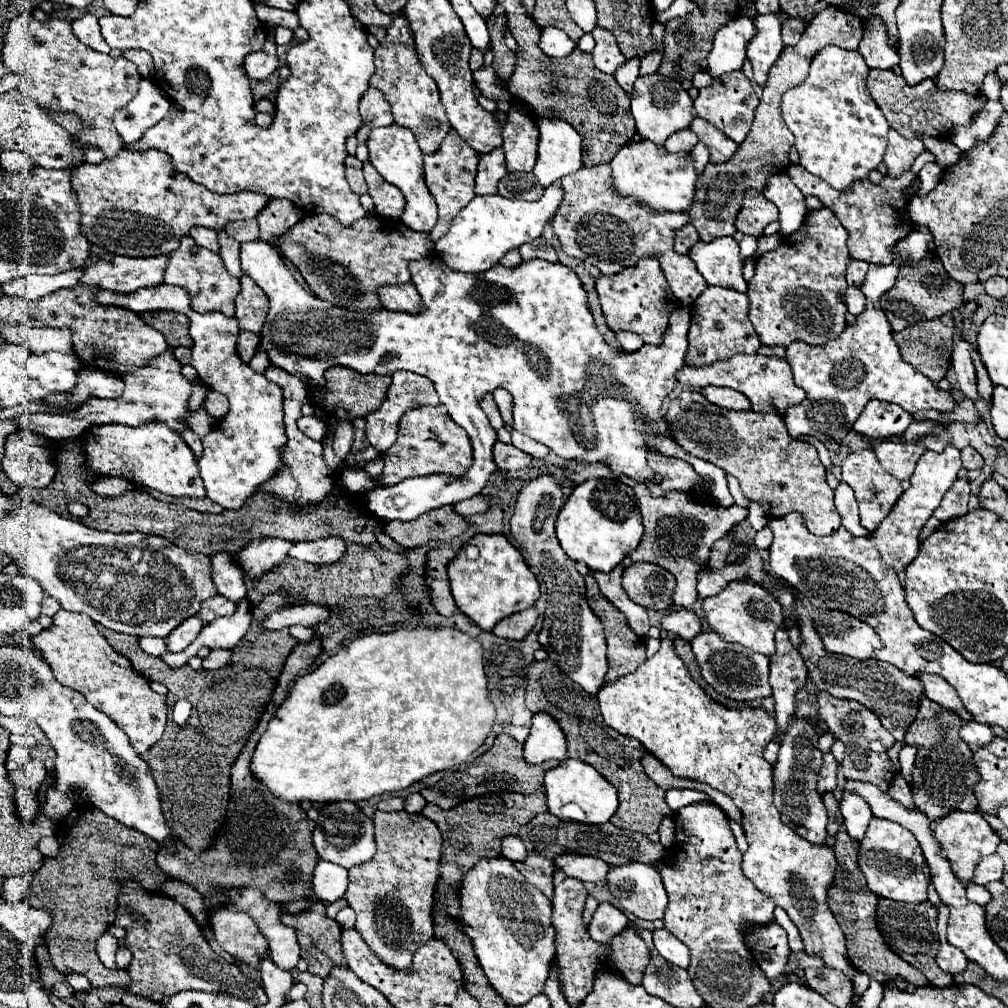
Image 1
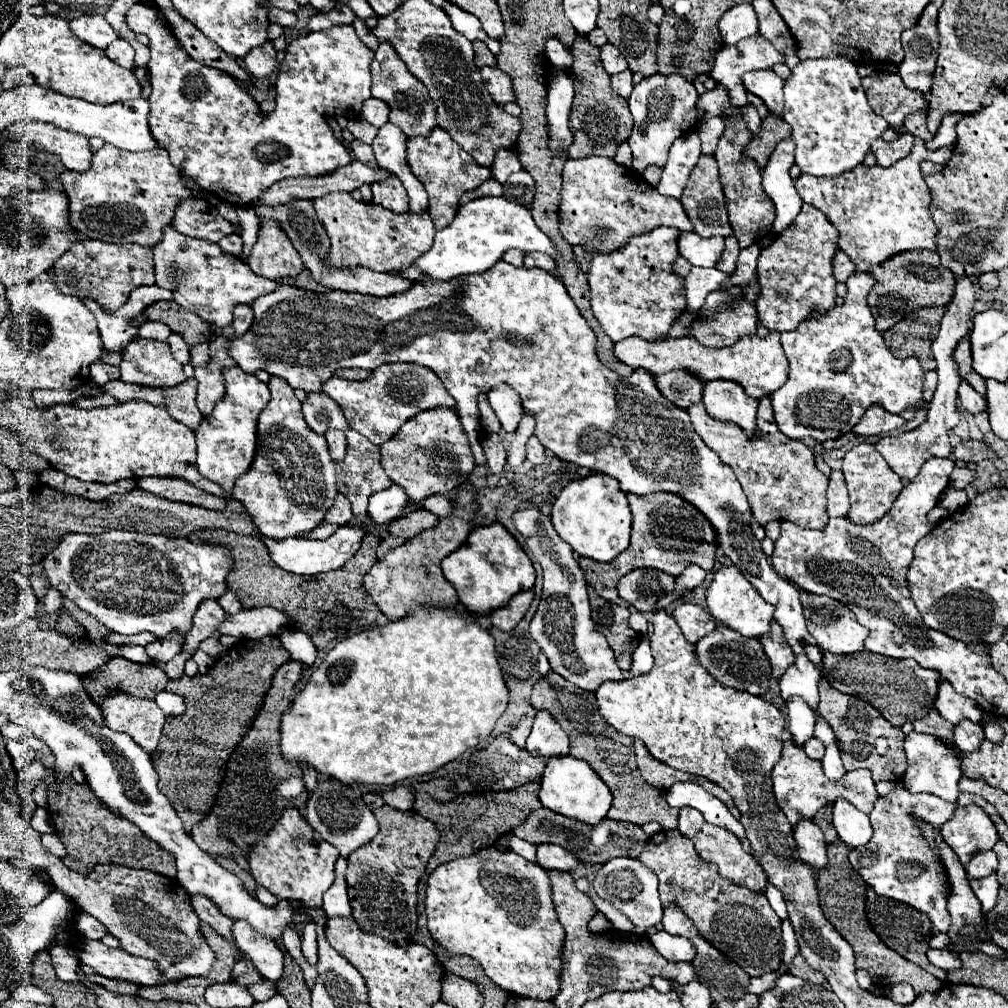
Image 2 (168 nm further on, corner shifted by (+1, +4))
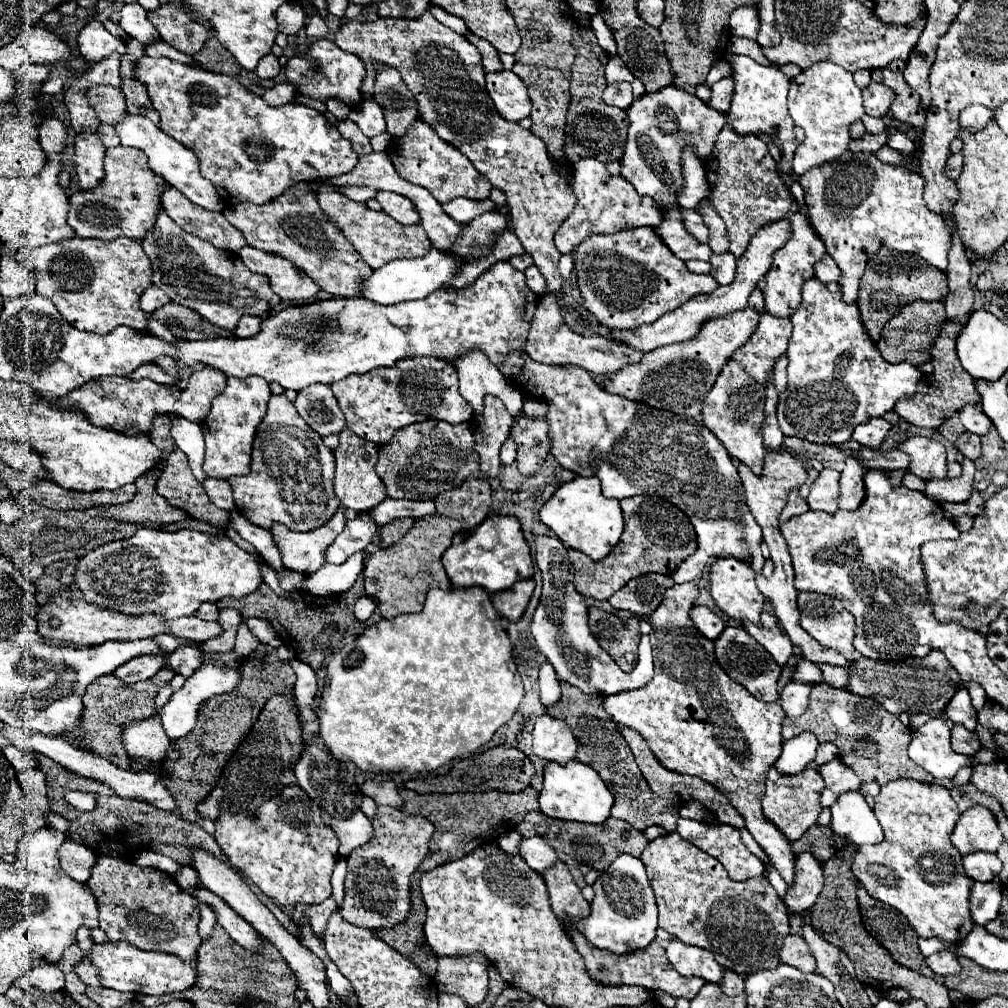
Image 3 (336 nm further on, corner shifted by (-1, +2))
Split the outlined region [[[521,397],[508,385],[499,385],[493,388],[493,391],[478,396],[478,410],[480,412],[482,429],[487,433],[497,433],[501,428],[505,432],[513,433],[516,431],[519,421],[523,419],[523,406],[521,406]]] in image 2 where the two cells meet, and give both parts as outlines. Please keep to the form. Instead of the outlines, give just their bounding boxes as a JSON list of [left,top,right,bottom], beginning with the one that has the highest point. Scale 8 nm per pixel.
[[487,385,523,432],[478,394,502,433]]

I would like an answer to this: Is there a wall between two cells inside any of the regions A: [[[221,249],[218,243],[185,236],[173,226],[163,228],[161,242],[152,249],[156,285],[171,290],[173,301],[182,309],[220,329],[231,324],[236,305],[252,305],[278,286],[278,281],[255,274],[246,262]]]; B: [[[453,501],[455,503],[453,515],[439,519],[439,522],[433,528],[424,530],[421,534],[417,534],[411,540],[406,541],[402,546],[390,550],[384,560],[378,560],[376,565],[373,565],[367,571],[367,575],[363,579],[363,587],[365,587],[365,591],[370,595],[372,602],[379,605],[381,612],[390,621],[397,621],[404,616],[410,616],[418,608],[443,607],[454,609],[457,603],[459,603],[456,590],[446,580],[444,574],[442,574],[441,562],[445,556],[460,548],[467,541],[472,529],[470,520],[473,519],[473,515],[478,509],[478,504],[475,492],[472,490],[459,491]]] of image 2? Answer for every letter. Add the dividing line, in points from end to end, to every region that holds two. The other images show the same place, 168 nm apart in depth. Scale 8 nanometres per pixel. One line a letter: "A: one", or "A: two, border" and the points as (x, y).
A: one
B: one

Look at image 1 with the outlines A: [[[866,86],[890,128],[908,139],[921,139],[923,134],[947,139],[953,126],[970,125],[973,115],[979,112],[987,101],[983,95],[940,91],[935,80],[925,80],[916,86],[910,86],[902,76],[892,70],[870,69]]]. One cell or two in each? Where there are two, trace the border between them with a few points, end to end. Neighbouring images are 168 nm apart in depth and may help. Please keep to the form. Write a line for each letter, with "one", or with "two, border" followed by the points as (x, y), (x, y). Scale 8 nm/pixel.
A: one

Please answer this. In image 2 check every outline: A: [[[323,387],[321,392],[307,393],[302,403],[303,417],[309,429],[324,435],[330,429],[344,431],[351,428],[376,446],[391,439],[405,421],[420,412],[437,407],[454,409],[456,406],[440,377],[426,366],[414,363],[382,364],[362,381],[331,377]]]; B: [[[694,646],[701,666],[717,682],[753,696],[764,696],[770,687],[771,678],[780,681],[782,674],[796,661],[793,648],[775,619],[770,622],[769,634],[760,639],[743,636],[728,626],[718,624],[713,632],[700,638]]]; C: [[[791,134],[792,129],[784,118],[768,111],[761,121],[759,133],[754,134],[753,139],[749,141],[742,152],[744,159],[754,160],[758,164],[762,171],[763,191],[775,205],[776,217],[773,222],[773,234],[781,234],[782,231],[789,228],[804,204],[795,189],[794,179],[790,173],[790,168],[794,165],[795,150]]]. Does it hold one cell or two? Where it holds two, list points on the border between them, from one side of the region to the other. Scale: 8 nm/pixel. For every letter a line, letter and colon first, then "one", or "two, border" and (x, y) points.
A: two, border (322, 391), (337, 404), (349, 427)
B: two, border (760, 639), (759, 642), (770, 665), (772, 677)
C: two, border (790, 139), (783, 139), (772, 150), (763, 171)

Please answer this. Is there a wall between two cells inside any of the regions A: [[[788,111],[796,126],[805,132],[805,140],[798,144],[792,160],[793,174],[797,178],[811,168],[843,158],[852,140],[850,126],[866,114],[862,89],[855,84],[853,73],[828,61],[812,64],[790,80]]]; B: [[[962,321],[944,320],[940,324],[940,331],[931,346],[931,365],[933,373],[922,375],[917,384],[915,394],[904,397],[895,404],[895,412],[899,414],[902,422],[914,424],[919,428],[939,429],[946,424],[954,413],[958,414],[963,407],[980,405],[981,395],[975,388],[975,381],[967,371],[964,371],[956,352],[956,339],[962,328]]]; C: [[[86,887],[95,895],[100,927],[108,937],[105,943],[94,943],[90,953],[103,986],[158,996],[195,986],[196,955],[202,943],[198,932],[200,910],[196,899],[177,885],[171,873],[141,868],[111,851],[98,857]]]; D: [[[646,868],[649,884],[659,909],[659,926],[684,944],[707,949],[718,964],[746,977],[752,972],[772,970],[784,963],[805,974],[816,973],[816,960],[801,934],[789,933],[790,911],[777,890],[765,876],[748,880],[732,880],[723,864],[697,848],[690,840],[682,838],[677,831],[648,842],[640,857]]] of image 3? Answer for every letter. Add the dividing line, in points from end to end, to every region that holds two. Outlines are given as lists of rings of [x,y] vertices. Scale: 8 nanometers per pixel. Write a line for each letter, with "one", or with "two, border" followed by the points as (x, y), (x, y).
A: one
B: one
C: two, border (108, 939), (112, 941), (122, 939), (141, 949), (170, 952), (184, 960), (196, 961)
D: two, border (789, 933), (782, 940), (778, 951), (781, 962)

